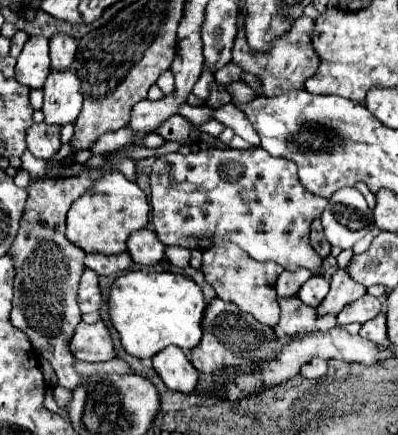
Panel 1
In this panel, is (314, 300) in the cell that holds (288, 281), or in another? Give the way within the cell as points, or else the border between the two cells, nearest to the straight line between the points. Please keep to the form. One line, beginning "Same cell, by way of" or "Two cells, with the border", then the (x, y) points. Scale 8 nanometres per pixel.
Two cells, with the border (297, 295), (301, 286), (307, 283), (309, 278), (315, 274)

